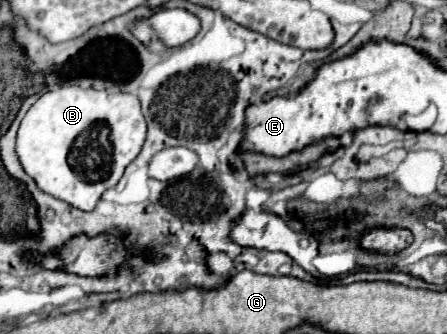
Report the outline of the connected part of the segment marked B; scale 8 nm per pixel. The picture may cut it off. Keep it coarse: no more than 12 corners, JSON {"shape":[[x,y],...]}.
{"shape":[[42,94],[16,152],[88,212],[140,154],[138,96]]}

